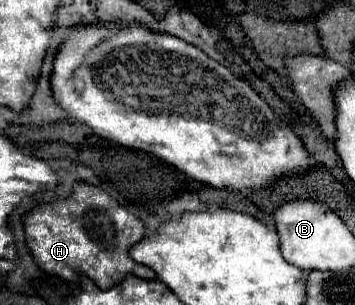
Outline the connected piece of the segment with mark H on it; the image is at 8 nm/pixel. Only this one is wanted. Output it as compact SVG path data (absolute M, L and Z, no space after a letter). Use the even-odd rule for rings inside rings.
M77 181L71 189L71 193L63 199L55 199L47 205L35 207L29 213L23 215L23 227L25 227L25 237L27 237L27 247L33 255L33 259L37 261L37 265L43 271L49 271L65 281L77 281L77 273L87 275L95 285L99 285L101 289L109 289L115 283L121 283L125 275L133 273L137 277L143 279L155 279L155 273L139 263L135 263L129 257L129 247L135 245L137 241L141 241L141 237L145 235L145 227L143 223L129 213L127 209L123 209L117 201L113 201L103 189L85 183L85 181Z

